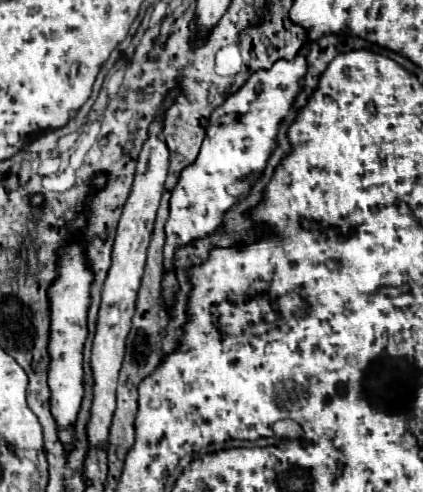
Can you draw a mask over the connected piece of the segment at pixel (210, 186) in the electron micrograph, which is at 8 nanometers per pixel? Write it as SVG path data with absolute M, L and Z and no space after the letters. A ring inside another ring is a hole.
M302 48L302 52L298 52L298 56L292 62L278 60L272 64L272 68L254 72L236 94L230 94L212 112L210 124L206 130L206 138L200 146L200 154L196 156L196 160L190 166L186 166L180 172L178 184L172 190L172 198L170 198L170 216L168 216L166 228L164 228L166 244L164 244L164 278L162 278L162 302L166 304L166 308L172 308L174 296L178 292L178 280L174 274L174 252L198 238L206 238L208 234L214 234L216 228L222 224L224 214L240 200L240 196L232 196L228 188L232 188L234 184L238 184L242 180L248 180L252 184L252 180L256 182L256 178L264 172L264 168L276 148L280 122L286 118L288 110L292 108L294 98L302 90L302 80L306 76L306 52L308 52L308 48Z

